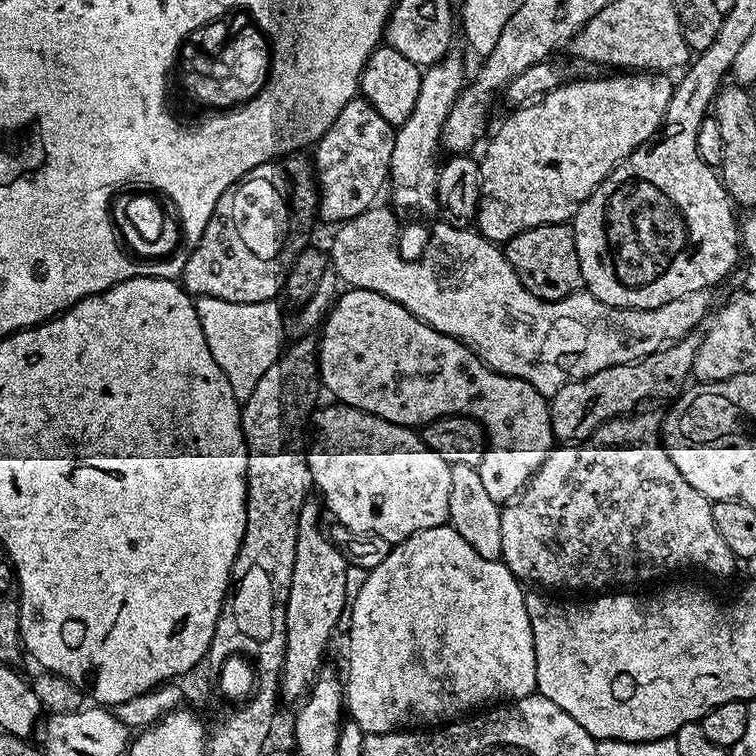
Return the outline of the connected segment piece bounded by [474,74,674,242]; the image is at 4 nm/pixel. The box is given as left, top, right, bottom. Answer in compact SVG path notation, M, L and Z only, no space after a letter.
M664 74L612 75L609 80L561 83L535 102L517 107L516 113L506 117L500 129L491 133L492 141L484 156L479 157L480 209L474 224L480 235L493 242L507 242L534 226L571 221L580 203L616 169L616 165L659 133L672 98L673 81L668 81Z

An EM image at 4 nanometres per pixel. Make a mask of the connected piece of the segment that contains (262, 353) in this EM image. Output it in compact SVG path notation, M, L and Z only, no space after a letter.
M202 296L196 300L198 318L202 322L202 334L206 334L206 346L214 354L214 362L226 374L234 398L241 402L254 394L262 374L274 366L286 344L284 332L285 313L280 313L276 300L266 302L226 302L222 298Z

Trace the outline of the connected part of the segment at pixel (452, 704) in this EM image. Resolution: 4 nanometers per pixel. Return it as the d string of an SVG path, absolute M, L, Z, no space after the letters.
M451 523L434 526L430 530L418 530L418 534L395 545L388 556L382 558L382 562L378 562L378 566L371 568L365 576L368 577L365 578L364 585L357 592L355 589L354 599L350 604L352 621L348 624L348 680L346 676L346 712L351 720L362 726L365 734L416 730L421 726L443 726L459 721L493 702L521 700L523 696L531 696L536 692L534 638L530 618L526 614L525 589L521 581L516 579L503 560L482 558L482 554L478 554L478 550L474 550L474 546L470 546L470 542L466 542L466 538L462 538L462 534L458 534Z

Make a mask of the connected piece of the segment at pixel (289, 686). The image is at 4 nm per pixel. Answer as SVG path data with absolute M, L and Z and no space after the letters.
M312 498L305 500L300 508L294 574L286 606L286 654L280 671L279 695L283 699L285 696L288 700L296 700L295 702L303 701L316 683L316 677L321 675L325 667L324 651L340 624L340 615L343 612L345 615L350 600L348 558L332 543L329 533L320 529L320 512L322 513L321 505Z

